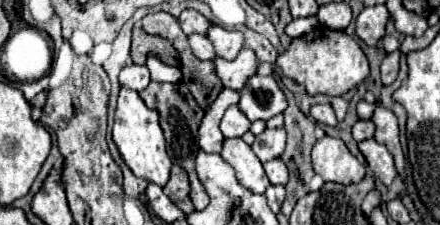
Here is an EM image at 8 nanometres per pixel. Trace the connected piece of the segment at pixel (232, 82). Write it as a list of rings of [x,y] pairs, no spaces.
[[[243,48],[239,52],[239,56],[231,62],[215,58],[215,68],[217,68],[217,76],[221,78],[225,88],[241,92],[243,86],[247,84],[247,80],[257,72],[255,52],[249,48]]]

